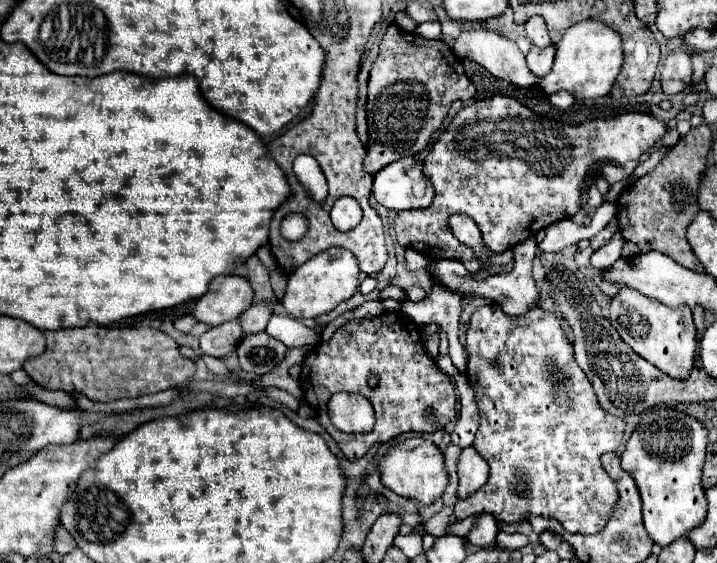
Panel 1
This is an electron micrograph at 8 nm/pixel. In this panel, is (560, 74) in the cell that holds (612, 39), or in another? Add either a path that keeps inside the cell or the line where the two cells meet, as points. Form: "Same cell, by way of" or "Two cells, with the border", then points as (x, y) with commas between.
Same cell, by way of (587, 59)

